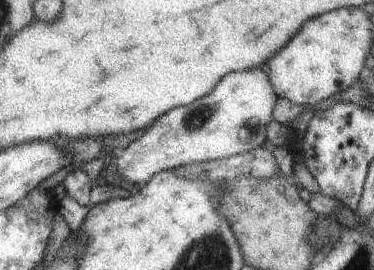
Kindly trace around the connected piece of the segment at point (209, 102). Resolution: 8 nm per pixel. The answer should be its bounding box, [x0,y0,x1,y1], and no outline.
[113,67,277,186]

